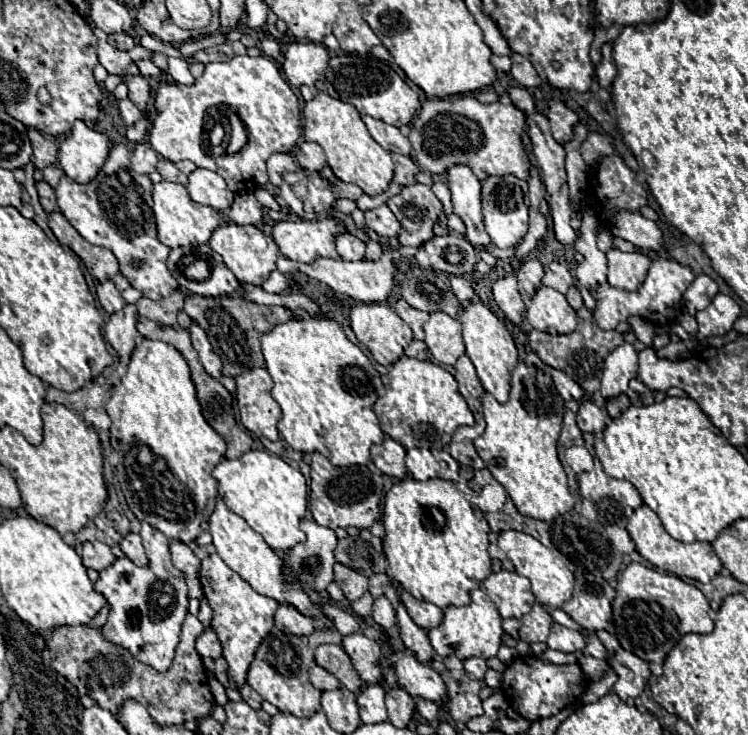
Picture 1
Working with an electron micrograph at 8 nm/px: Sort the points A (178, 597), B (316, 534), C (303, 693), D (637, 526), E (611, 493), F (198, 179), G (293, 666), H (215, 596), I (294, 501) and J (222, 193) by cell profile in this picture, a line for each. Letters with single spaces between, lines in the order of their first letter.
A
B
C G
D
E
F J
H
I

